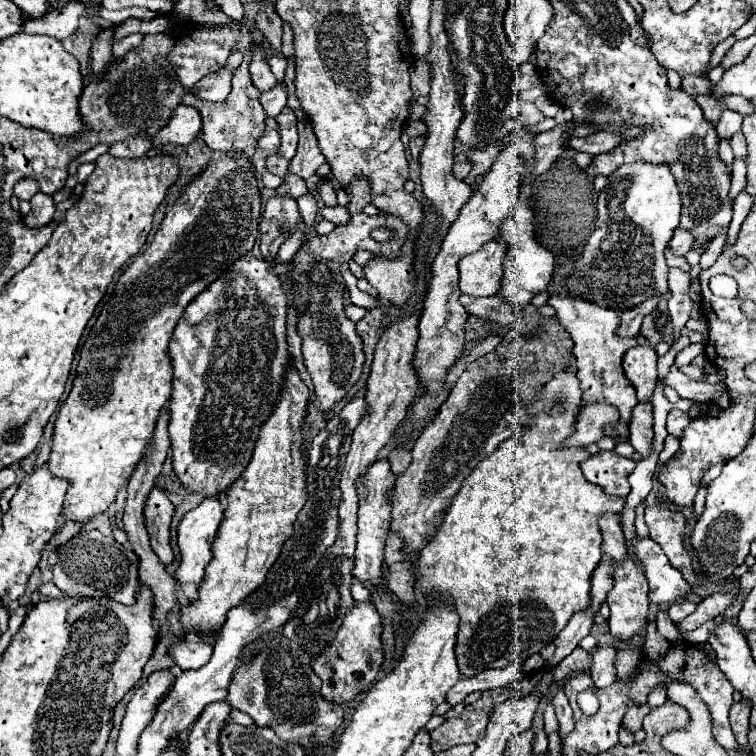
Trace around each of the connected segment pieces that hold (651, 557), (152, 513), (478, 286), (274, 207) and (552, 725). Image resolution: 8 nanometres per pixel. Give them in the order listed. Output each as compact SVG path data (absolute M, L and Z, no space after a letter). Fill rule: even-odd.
M635 537L633 551L649 579L649 599L653 603L671 603L691 591L683 575L669 563L663 549L651 537Z
M155 485L145 501L145 523L147 523L147 531L151 537L151 547L153 551L159 555L161 563L169 565L173 561L173 551L169 545L169 523L173 517L173 503L167 499L165 491Z
M499 237L459 261L459 287L471 297L491 297L501 289L503 263L509 245Z
M273 197L263 209L261 221L261 255L265 261L273 263L281 243L295 233L301 213L297 201L291 197Z
M547 703L545 705L545 733L549 735L551 731L557 731L557 719L555 719L555 711L553 711L553 705Z

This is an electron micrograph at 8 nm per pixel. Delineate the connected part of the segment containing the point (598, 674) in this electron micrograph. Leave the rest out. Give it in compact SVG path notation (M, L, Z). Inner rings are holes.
M597 645L597 649L593 651L591 657L591 667L589 667L589 675L595 681L595 687L607 687L617 679L615 673L615 647L613 645Z

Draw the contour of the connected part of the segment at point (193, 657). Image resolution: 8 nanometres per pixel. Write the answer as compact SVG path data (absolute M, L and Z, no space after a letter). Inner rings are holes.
M177 641L169 647L169 657L181 669L203 667L213 653L213 647L203 641Z

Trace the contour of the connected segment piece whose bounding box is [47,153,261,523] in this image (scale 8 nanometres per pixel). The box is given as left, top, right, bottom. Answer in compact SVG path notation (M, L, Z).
M229 153L213 159L211 165L195 177L185 193L167 209L161 229L155 233L151 247L135 257L135 261L119 277L113 297L105 301L95 327L89 331L81 359L77 365L77 377L73 381L69 397L63 401L61 411L53 427L53 447L47 461L49 471L55 477L67 479L69 489L63 503L65 521L87 523L93 517L107 515L109 505L115 501L117 491L129 481L137 463L143 459L145 447L153 437L155 423L161 407L171 395L171 361L167 343L173 335L183 309L195 295L207 289L231 261L247 255L259 235L259 181L247 155Z

